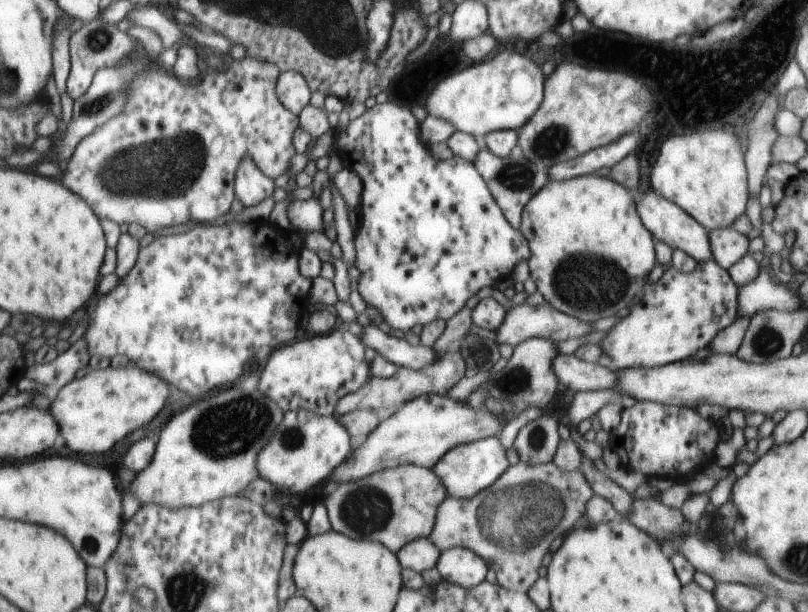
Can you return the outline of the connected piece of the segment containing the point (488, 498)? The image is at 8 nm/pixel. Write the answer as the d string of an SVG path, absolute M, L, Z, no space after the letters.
M551 461L535 466L522 462L473 498L445 498L427 538L441 552L455 547L474 551L490 565L499 586L525 593L543 578L547 558L555 554L569 532L588 526L585 502L595 495L579 469L563 471Z

